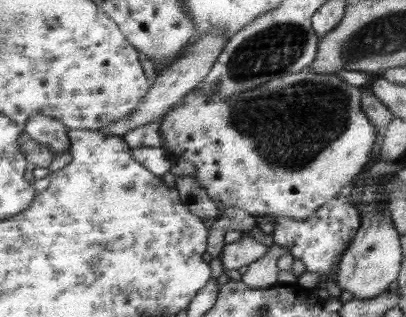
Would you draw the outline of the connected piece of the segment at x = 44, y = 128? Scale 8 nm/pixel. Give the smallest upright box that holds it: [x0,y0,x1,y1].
[24,114,70,155]

